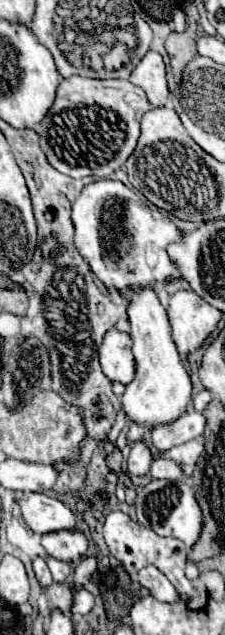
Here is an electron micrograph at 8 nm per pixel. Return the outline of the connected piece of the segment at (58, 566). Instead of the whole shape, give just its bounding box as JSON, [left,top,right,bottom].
[43,555,71,583]

